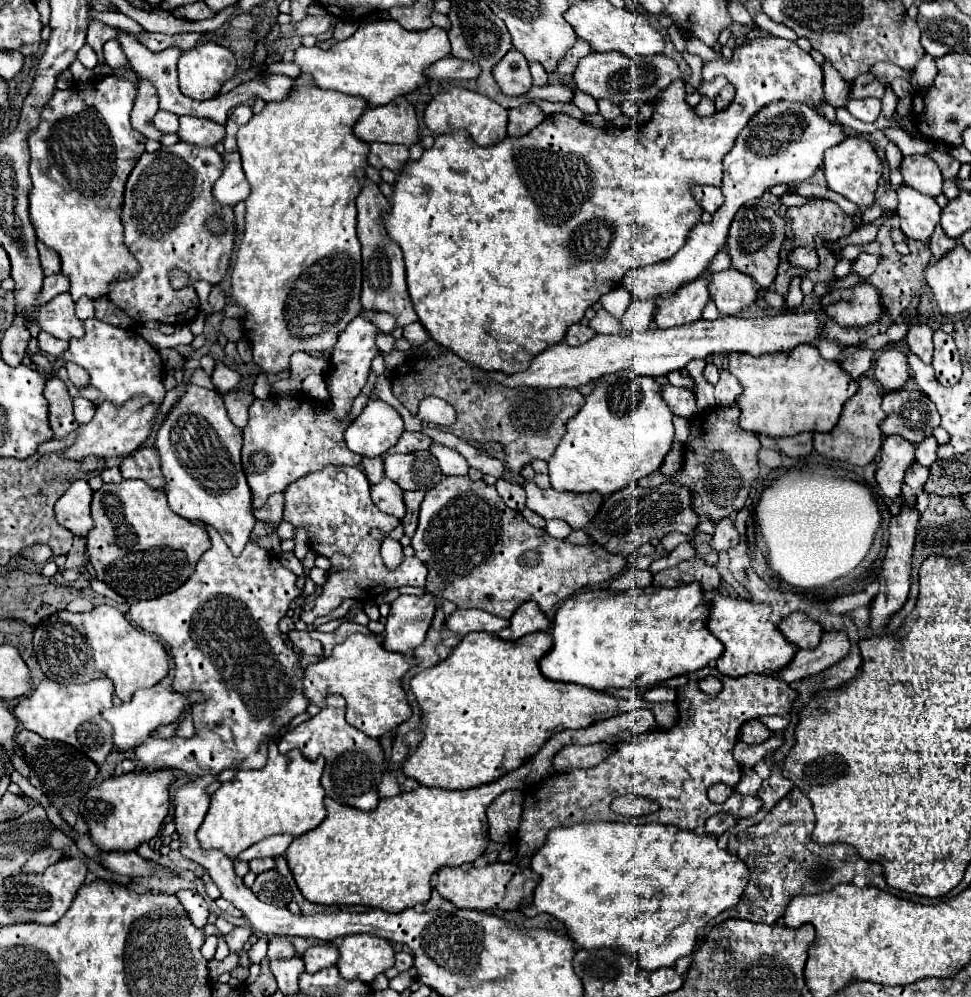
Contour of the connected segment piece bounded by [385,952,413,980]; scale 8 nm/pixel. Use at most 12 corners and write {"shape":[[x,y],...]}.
{"shape":[[405,952],[395,954],[395,966],[385,972],[391,980],[399,972],[413,966],[413,956]]}

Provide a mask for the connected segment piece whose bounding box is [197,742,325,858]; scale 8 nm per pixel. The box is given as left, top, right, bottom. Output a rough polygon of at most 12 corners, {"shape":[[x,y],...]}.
{"shape":[[269,742],[211,796],[201,848],[229,858],[325,818],[325,760]]}

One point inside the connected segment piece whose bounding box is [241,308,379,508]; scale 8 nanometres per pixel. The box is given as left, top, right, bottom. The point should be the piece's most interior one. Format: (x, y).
(285, 438)

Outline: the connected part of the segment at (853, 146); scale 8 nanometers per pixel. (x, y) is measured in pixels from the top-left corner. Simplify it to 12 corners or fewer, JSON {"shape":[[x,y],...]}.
{"shape":[[865,136],[829,148],[825,182],[859,208],[875,202],[883,164]]}

